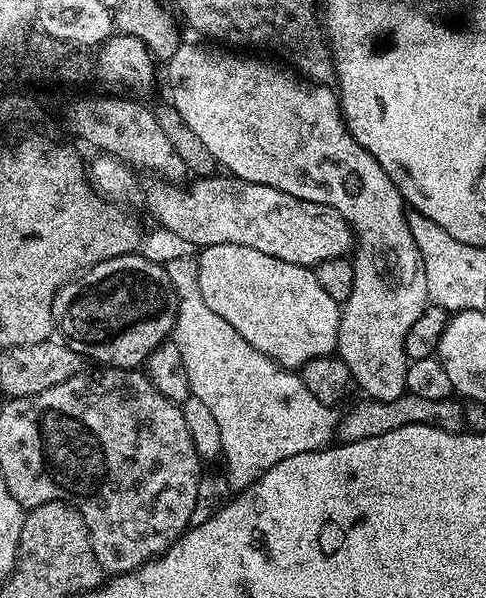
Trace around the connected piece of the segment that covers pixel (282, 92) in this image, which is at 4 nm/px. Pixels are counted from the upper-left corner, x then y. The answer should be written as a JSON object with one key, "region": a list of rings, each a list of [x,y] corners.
{"region":[[[182,43],[178,47],[177,53],[166,61],[166,67],[168,67],[168,85],[172,88],[170,104],[178,111],[178,115],[182,115],[182,119],[188,124],[190,131],[194,131],[194,135],[198,135],[198,139],[202,139],[202,143],[206,143],[206,149],[214,155],[216,161],[223,168],[224,165],[228,168],[225,170],[231,176],[241,177],[243,181],[253,181],[259,185],[269,185],[303,201],[334,207],[345,217],[353,230],[356,230],[360,225],[376,225],[376,221],[380,221],[380,217],[396,217],[396,221],[400,221],[400,208],[406,205],[406,198],[401,193],[399,184],[379,165],[376,158],[356,140],[353,130],[342,112],[341,102],[335,92],[333,92],[334,94],[331,93],[331,88],[313,87],[303,80],[300,80],[301,82],[295,81],[290,74],[283,73],[282,70],[275,69],[274,66],[267,65],[266,62],[259,61],[256,57],[239,57],[236,54],[239,52],[230,52],[234,53],[219,53],[216,49],[195,49],[188,43]]]}

